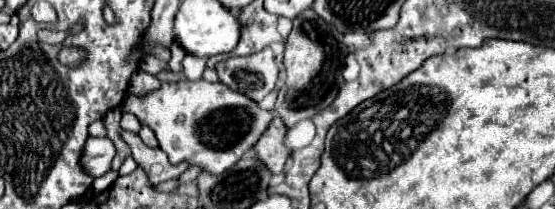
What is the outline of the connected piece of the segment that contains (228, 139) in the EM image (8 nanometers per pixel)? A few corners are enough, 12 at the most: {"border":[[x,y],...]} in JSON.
{"border":[[204,79],[126,95],[172,165],[220,175],[272,119]]}

